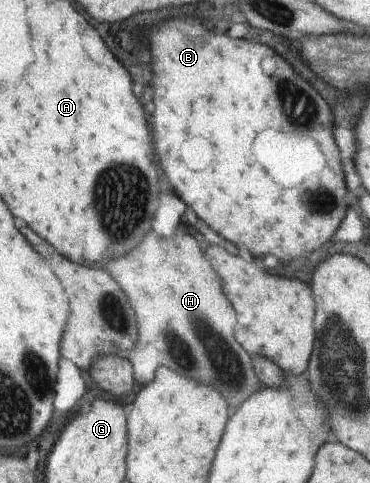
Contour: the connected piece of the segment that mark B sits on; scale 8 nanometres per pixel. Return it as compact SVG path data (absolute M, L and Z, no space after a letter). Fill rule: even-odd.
M174 18L158 24L156 30L152 28L148 34L148 42L154 90L153 146L156 146L158 162L168 182L174 186L176 194L186 202L186 206L190 206L214 232L232 244L246 246L254 256L263 258L266 254L272 254L278 260L292 260L316 250L316 240L318 244L328 242L338 230L346 214L346 204L352 198L348 196L340 154L332 138L332 112L322 96L268 46L208 30L200 20L194 18ZM264 62L276 64L276 72L264 74L260 66ZM266 130L288 134L288 144L302 144L298 138L306 136L312 144L316 144L314 160L320 160L320 168L292 188L280 188L274 184L264 166L250 154L250 146L254 144L258 132Z

